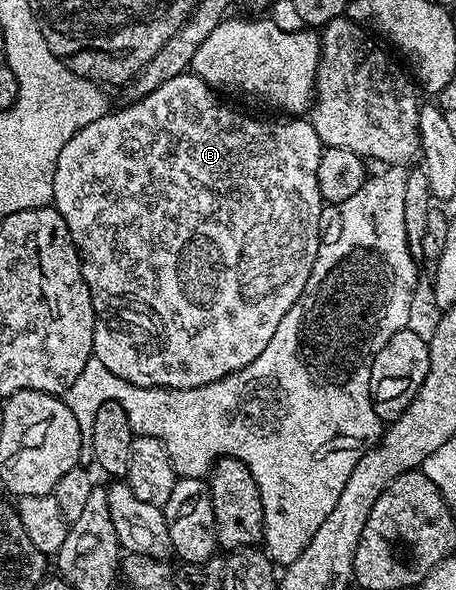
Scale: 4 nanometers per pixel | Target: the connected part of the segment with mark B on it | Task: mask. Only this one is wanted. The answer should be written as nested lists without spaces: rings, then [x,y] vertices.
[[[187,72],[160,84],[146,98],[139,99],[127,110],[116,114],[108,112],[92,124],[80,128],[56,160],[54,173],[54,197],[52,205],[64,216],[74,247],[82,261],[84,280],[92,296],[94,309],[94,353],[93,357],[108,368],[120,380],[133,386],[157,386],[163,390],[187,390],[212,384],[232,372],[244,369],[272,340],[272,332],[280,328],[280,320],[296,304],[312,264],[318,255],[320,235],[323,233],[322,193],[316,180],[316,168],[320,168],[323,152],[316,128],[302,116],[278,116],[282,118],[253,118],[233,110],[226,102],[218,99],[219,91],[209,86],[200,75]]]

